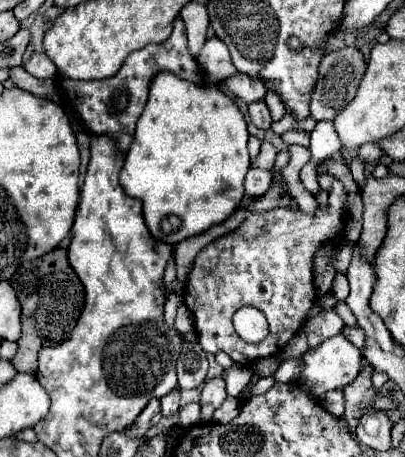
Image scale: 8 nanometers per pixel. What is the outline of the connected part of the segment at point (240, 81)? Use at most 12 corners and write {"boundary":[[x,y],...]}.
{"boundary":[[236,73],[224,81],[244,103],[266,99],[260,79]]}

